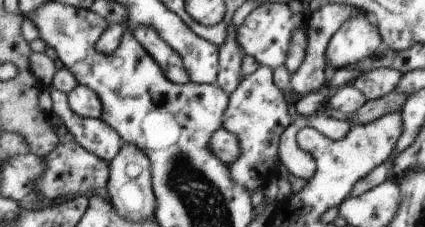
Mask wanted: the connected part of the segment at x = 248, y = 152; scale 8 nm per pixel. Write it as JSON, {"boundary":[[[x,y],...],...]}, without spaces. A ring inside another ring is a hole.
{"boundary":[[[262,66],[257,72],[245,76],[242,80],[242,86],[230,95],[230,107],[226,110],[226,118],[224,119],[224,128],[238,135],[242,148],[241,158],[235,161],[235,164],[230,165],[232,179],[244,184],[251,192],[259,186],[265,189],[273,178],[280,179],[277,174],[277,164],[281,163],[279,154],[282,136],[286,134],[287,127],[290,127],[294,121],[293,105],[288,103],[289,99],[273,83],[273,72],[273,68]]]}

